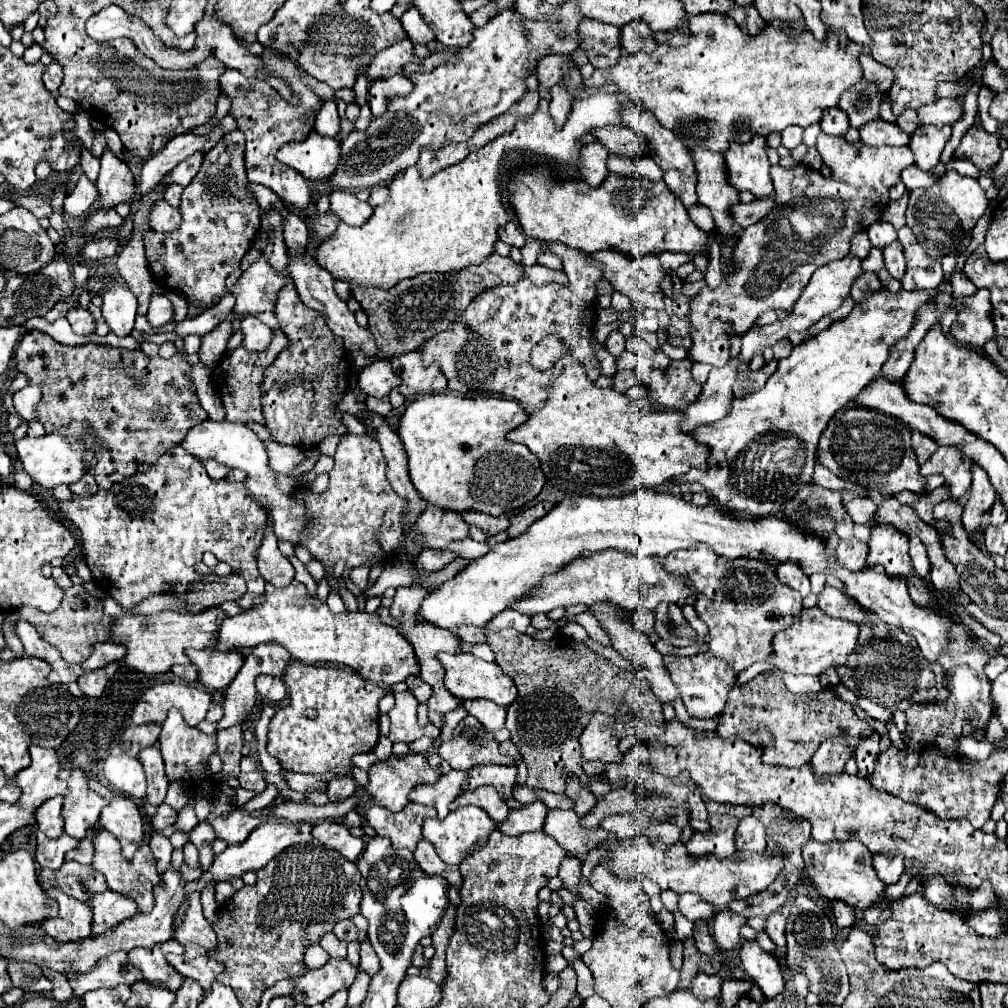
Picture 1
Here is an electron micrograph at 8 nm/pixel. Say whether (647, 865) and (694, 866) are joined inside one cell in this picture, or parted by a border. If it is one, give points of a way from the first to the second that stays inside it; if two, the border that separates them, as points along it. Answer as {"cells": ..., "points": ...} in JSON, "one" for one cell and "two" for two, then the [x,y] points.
{"cells":"one","points":[[671,874]]}

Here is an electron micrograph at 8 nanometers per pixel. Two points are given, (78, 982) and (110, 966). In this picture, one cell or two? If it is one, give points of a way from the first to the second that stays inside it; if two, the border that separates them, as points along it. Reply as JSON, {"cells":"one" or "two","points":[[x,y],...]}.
{"cells":"one","points":[[94,976]]}

